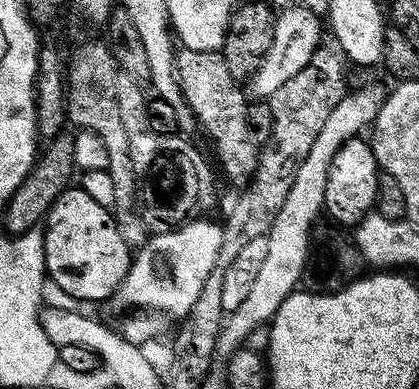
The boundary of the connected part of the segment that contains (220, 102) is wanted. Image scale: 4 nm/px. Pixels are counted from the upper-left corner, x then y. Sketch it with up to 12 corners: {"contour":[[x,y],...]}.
{"contour":[[183,49],[182,100],[224,171],[246,182],[261,145],[222,52]]}

